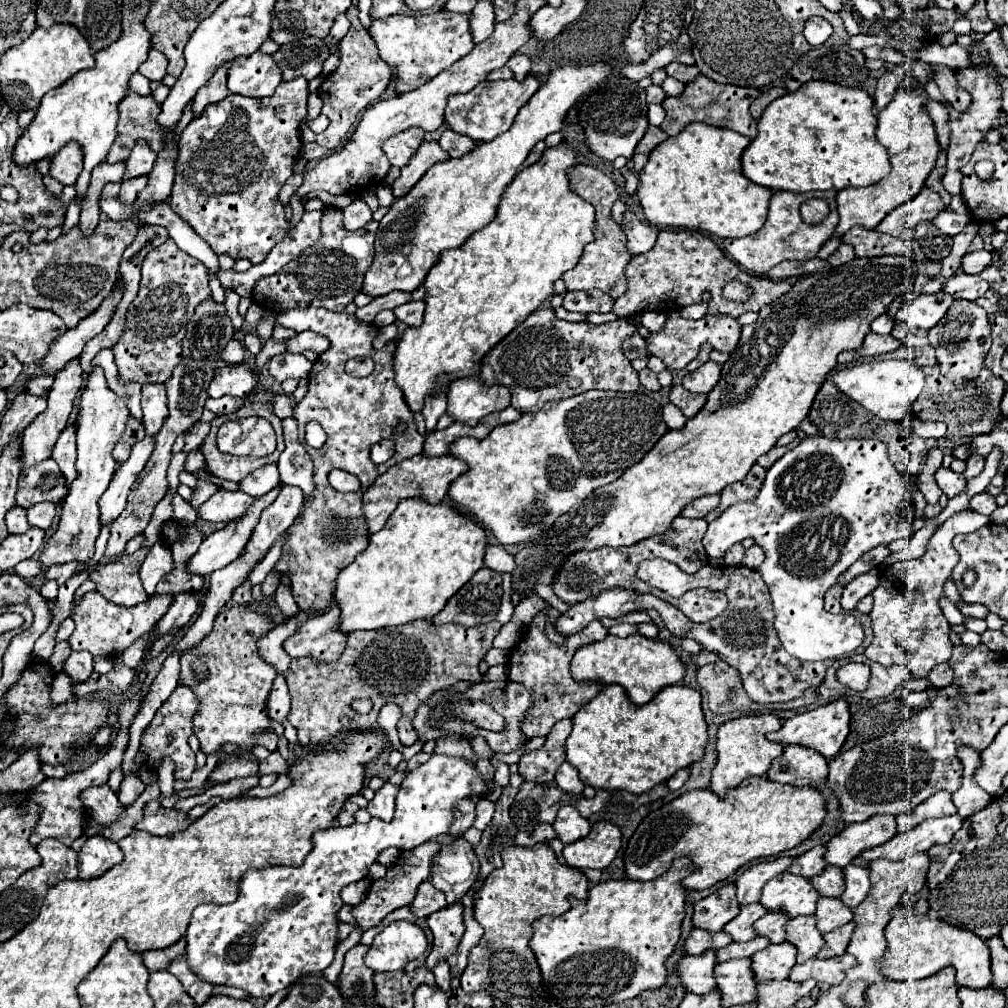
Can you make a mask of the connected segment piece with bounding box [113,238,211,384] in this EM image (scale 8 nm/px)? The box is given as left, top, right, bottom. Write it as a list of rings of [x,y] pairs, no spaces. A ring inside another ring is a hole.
[[[171,238],[153,248],[143,260],[139,294],[129,306],[125,332],[117,346],[113,346],[115,358],[121,358],[121,366],[117,370],[121,384],[167,382],[175,366],[181,362],[181,346],[187,324],[199,302],[205,302],[207,298],[211,298],[209,274],[197,258],[179,250]]]

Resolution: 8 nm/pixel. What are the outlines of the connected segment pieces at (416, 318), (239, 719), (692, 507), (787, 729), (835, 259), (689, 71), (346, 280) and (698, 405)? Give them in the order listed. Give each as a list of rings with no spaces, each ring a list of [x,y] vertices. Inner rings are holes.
[[[411,300],[403,306],[397,306],[395,316],[399,322],[407,324],[407,326],[421,326],[423,322],[423,310],[425,310],[425,302],[423,300]]]
[[[231,606],[217,614],[213,630],[197,648],[189,648],[181,654],[181,676],[179,684],[187,686],[199,698],[199,708],[193,716],[193,732],[201,742],[205,754],[219,754],[219,758],[229,758],[221,754],[221,744],[233,742],[241,750],[249,752],[263,740],[277,740],[277,734],[261,732],[269,724],[267,716],[267,696],[271,692],[277,670],[265,664],[257,652],[257,640],[267,634],[273,626],[273,618],[267,612],[251,612],[243,606]],[[197,654],[205,654],[209,676],[205,682],[195,682],[191,676],[191,662]]]
[[[705,496],[705,498],[697,498],[697,502],[691,502],[685,510],[683,516],[685,518],[705,518],[711,510],[715,510],[719,506],[719,496]]]
[[[833,700],[833,702],[829,702],[825,706],[819,706],[811,712],[803,712],[803,714],[797,714],[793,718],[785,720],[783,728],[767,734],[767,738],[773,740],[773,742],[779,742],[783,746],[801,744],[801,746],[815,748],[815,750],[819,750],[819,754],[823,754],[829,760],[835,754],[839,754],[839,750],[841,750],[841,746],[843,746],[843,742],[849,734],[849,720],[851,720],[849,704],[845,700]]]
[[[841,244],[841,246],[839,246],[839,248],[837,248],[829,258],[827,258],[827,262],[833,264],[833,266],[841,266],[841,264],[853,260],[853,258],[855,258],[853,246],[849,246],[849,244]]]
[[[677,62],[669,64],[665,70],[667,70],[667,74],[669,74],[669,76],[677,78],[677,80],[679,80],[679,82],[683,82],[683,84],[693,82],[693,80],[697,78],[697,74],[699,74],[697,66],[683,66],[683,64],[677,64]]]
[[[335,206],[323,208],[321,216],[321,238],[303,250],[303,254],[285,264],[277,274],[265,276],[253,286],[253,302],[271,312],[285,312],[291,308],[327,308],[333,312],[343,312],[347,304],[361,292],[361,282],[369,262],[373,262],[373,242],[379,224],[375,220],[367,222],[361,232],[349,232],[343,226],[343,212]]]
[[[675,384],[675,386],[671,386],[669,400],[685,414],[685,418],[693,418],[705,406],[707,394],[693,394],[693,392],[685,390],[681,384]]]

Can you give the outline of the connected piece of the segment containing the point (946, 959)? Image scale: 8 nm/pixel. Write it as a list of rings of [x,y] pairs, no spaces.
[[[903,904],[891,910],[891,922],[885,926],[887,948],[879,962],[879,970],[887,980],[921,980],[941,970],[943,966],[953,966],[957,970],[957,984],[981,990],[991,986],[991,962],[989,946],[977,934],[969,930],[951,926],[943,920],[931,920],[929,916],[919,916],[913,912],[903,912]]]

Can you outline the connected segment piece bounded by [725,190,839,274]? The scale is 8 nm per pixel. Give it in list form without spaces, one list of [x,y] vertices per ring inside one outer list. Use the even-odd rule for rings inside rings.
[[[827,190],[827,192],[815,192],[815,194],[789,194],[789,192],[775,192],[771,202],[773,202],[773,208],[769,212],[769,218],[765,222],[765,226],[757,232],[757,234],[749,234],[745,238],[731,238],[731,240],[725,240],[725,250],[729,252],[729,256],[739,264],[743,266],[743,270],[751,272],[751,274],[765,274],[771,266],[777,266],[779,262],[783,260],[809,260],[809,258],[815,258],[819,248],[823,246],[823,242],[827,242],[829,238],[833,238],[835,234],[835,226],[839,222],[839,216],[837,216],[837,202],[835,202],[835,196],[837,196],[837,190]],[[809,198],[823,198],[829,202],[831,206],[831,212],[829,216],[817,224],[817,226],[809,226],[801,220],[799,216],[799,206],[801,202],[809,200]]]

